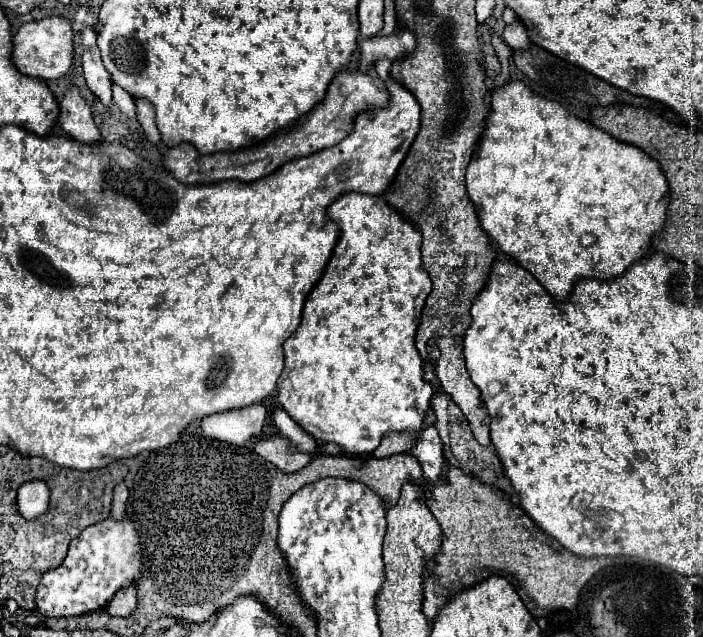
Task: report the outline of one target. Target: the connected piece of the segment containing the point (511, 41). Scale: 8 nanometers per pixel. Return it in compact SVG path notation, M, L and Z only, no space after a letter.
M518 20L510 26L506 26L502 38L512 50L528 50L530 48L530 38L526 34L526 28Z

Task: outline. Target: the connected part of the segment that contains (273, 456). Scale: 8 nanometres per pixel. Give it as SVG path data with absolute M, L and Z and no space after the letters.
M282 436L260 438L260 440L256 440L254 450L256 450L256 454L260 454L268 462L272 462L282 472L298 472L314 456L314 454L302 454L302 452L294 450Z

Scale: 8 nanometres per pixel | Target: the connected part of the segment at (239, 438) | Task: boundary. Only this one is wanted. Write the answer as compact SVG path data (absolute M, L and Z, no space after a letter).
M252 404L240 410L212 414L202 418L202 436L224 440L226 444L246 446L250 440L262 434L264 420L266 420L264 404Z

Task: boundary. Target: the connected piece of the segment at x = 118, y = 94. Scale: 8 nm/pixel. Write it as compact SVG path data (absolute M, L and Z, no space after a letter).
M112 86L112 90L114 90L114 102L116 102L116 106L120 108L120 112L126 116L126 118L130 118L130 120L136 120L138 118L138 112L136 112L136 102L134 102L134 98L126 92L126 90L122 90L120 86Z

